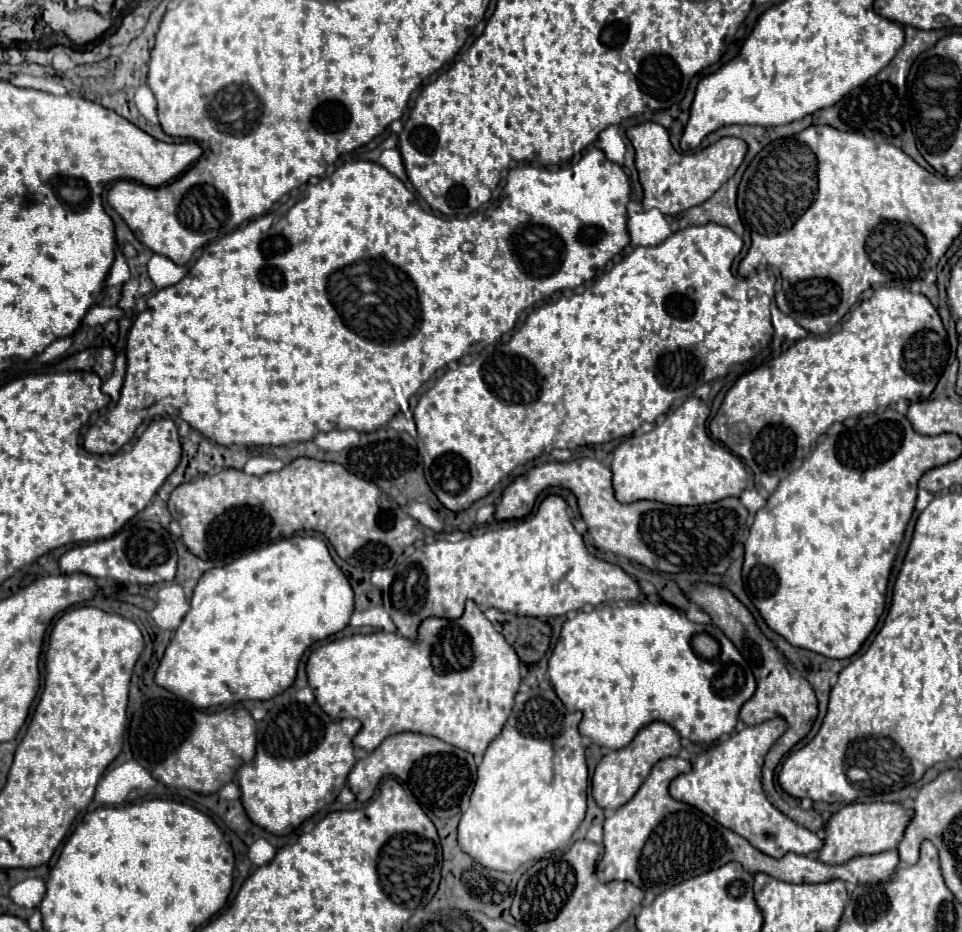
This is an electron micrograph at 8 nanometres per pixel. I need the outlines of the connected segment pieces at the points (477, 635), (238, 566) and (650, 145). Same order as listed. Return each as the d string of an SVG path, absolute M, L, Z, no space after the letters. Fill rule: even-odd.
M468 600L464 614L450 622L448 618L426 618L420 624L418 638L408 640L400 634L372 632L328 642L316 648L306 666L308 684L316 702L330 718L356 718L362 722L352 744L372 752L392 734L418 732L436 736L474 756L482 756L490 740L502 732L520 686L520 660L514 648L494 630L482 610Z
M302 534L276 540L262 550L240 556L228 566L212 568L202 574L194 588L190 612L168 644L154 680L196 708L242 700L270 700L294 682L302 654L314 642L344 630L352 612L352 586L332 560L324 540Z
M644 122L628 128L628 138L636 148L636 168L644 188L644 208L658 208L662 214L678 214L706 202L742 164L748 144L742 138L720 138L698 154L680 154L674 150L668 130L656 122Z

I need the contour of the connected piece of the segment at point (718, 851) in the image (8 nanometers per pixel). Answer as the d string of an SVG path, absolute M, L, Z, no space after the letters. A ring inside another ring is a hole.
M678 756L660 760L654 764L650 776L640 786L636 796L618 808L612 816L604 822L604 848L606 854L598 862L598 880L612 882L612 880L628 880L642 888L644 892L662 894L670 886L676 886L688 878L700 876L708 870L720 868L726 862L740 862L748 872L764 872L784 882L828 882L834 878L848 880L852 884L872 884L872 882L888 882L892 880L896 866L898 866L898 850L880 852L874 856L856 856L846 864L830 866L817 858L817 854L800 855L786 854L784 858L776 860L760 850L756 850L748 840L738 836L736 832L720 826L710 816L704 816L700 810L676 802L668 794L670 782L682 774L690 772L692 764Z

